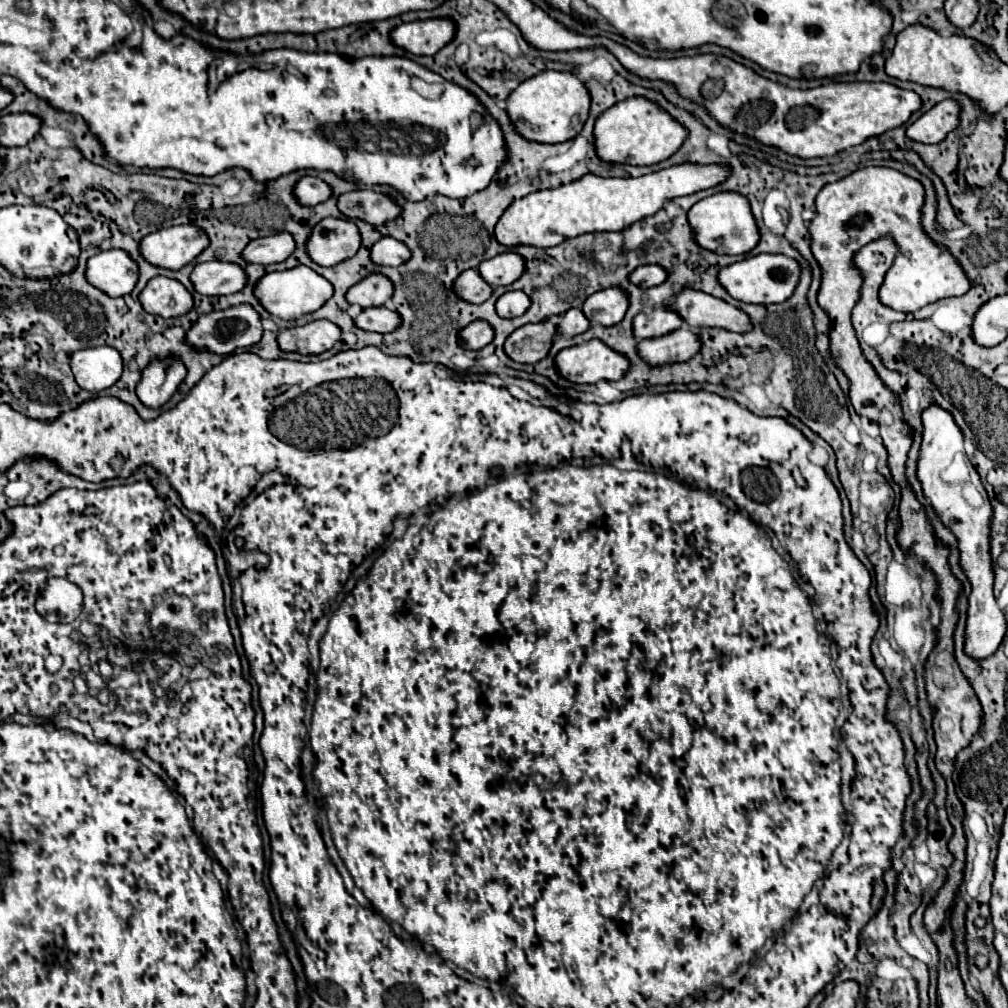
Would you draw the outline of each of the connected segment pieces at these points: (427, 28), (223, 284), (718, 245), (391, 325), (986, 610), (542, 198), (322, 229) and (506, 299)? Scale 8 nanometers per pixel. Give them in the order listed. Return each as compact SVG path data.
M430 18L400 24L394 30L394 44L400 48L424 56L436 54L456 36L456 22L452 18Z
M210 260L204 264L196 264L190 280L194 282L194 288L200 294L220 296L220 294L240 292L246 286L248 276L244 268L234 262Z
M718 192L696 202L690 208L690 224L698 236L698 244L718 254L746 254L760 242L760 230L752 216L750 202L738 192Z
M378 306L378 308L366 308L362 310L362 314L358 318L354 318L354 322L358 324L358 328L368 330L368 332L392 332L402 324L402 318L396 310L386 308L386 306Z
M930 404L922 412L924 434L918 458L918 480L922 482L924 496L932 502L934 510L940 514L946 528L950 528L958 538L960 564L972 584L972 594L968 598L968 624L966 624L966 654L980 660L994 654L1006 634L1006 614L998 606L992 586L994 586L994 564L990 556L990 528L992 528L992 504L988 492L972 464L962 460L964 436L952 414L938 404Z
M684 162L658 172L650 172L638 178L602 178L586 174L570 184L538 190L520 200L514 200L500 216L494 236L504 246L528 244L536 248L558 246L564 238L576 238L586 232L608 232L624 230L630 224L656 214L664 202L678 196L688 196L724 182L730 176L726 164L694 164Z
M326 218L310 234L310 258L320 266L334 266L352 258L362 246L358 226L348 218Z
M514 290L514 292L506 292L498 298L496 302L496 312L502 316L502 318L514 318L514 316L522 316L530 306L530 298L520 292L520 290Z

